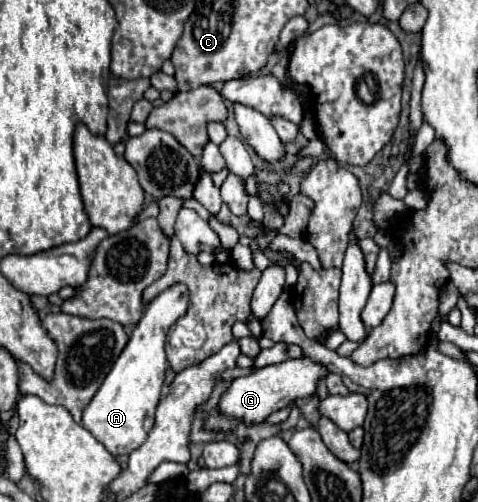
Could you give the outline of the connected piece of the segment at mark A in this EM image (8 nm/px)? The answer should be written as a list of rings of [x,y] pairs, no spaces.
[[[180,283],[168,287],[152,303],[148,303],[122,355],[116,359],[104,383],[84,409],[82,425],[106,447],[110,455],[114,457],[130,455],[146,441],[154,425],[154,413],[160,401],[160,387],[164,383],[164,373],[168,367],[164,353],[166,335],[168,329],[174,325],[174,321],[186,313],[186,309],[188,309],[188,291]]]

